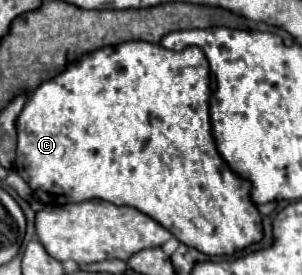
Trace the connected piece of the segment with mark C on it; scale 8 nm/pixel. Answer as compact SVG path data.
M128 41L120 45L110 45L96 49L92 53L82 55L76 61L70 61L62 73L56 77L42 81L24 103L20 115L16 117L16 139L18 139L18 153L16 153L16 171L20 177L30 185L32 195L36 201L44 205L64 205L64 203L80 203L86 199L104 199L114 205L128 205L136 207L138 211L146 213L162 227L166 227L178 241L188 247L202 251L204 255L232 255L238 249L248 247L262 239L262 219L256 205L250 201L250 183L240 179L230 171L226 161L218 155L216 143L210 133L210 115L208 115L208 101L210 101L210 65L204 57L202 49L196 45L186 47L182 51L164 49L160 43L148 41Z

